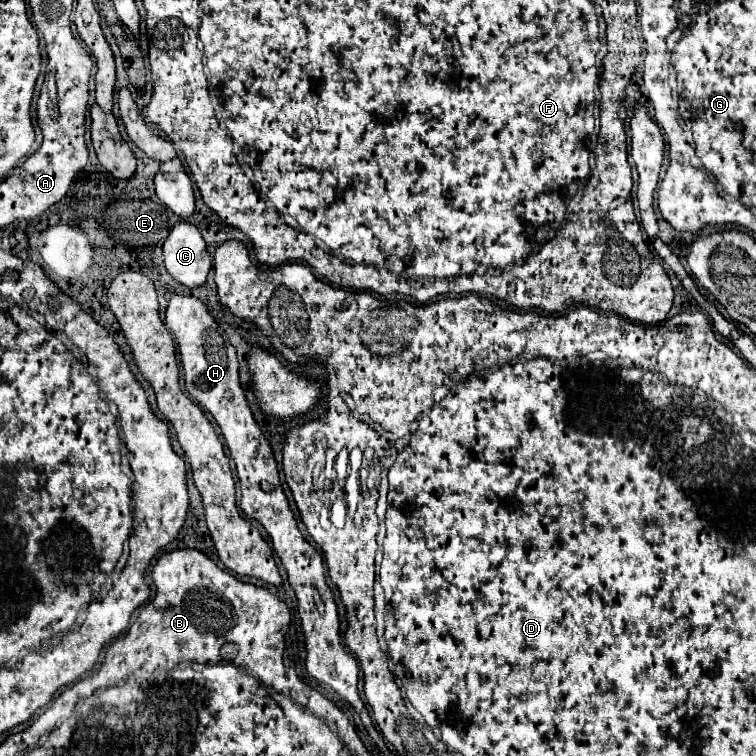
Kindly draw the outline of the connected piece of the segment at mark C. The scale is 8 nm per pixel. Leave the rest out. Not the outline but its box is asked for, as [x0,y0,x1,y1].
[163,222,211,288]

